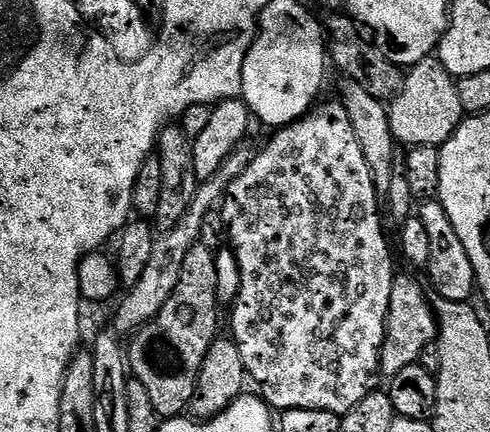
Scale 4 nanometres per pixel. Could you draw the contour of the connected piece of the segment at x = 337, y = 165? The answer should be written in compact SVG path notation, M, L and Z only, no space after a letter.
M341 102L321 104L305 113L300 120L288 124L286 128L278 128L273 136L254 155L253 161L229 183L229 191L225 194L225 224L229 227L231 251L237 255L241 271L241 289L237 299L231 305L233 311L233 332L231 338L239 346L239 354L243 354L243 366L248 379L262 384L259 389L270 409L278 413L291 410L323 410L344 414L350 412L363 398L378 391L377 380L381 374L381 347L385 341L385 323L389 317L391 306L391 290L393 289L393 256L389 253L389 240L385 237L385 228L381 225L381 208L372 181L371 170L368 169L359 138L355 138L355 129L349 119L347 110Z

